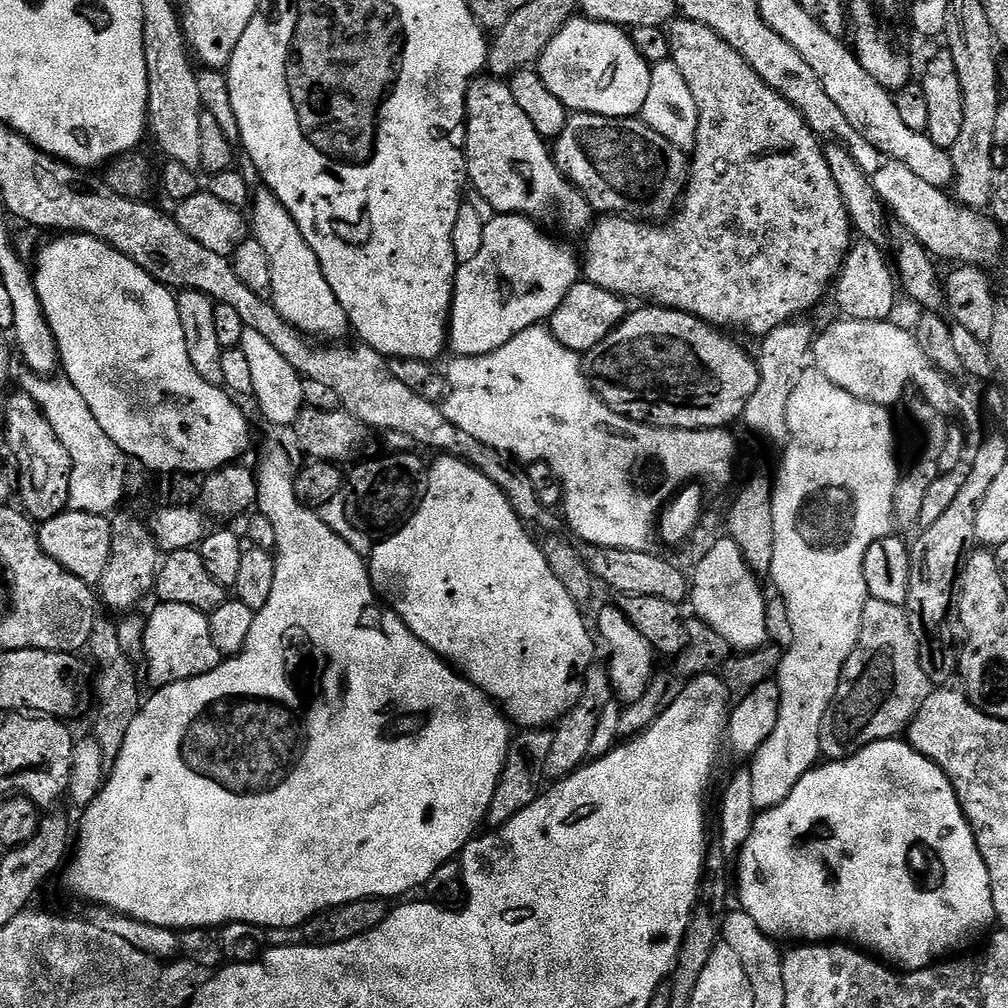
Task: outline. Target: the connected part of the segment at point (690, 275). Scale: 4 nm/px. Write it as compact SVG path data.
M677 19L670 28L670 43L672 46L671 63L682 74L686 86L690 86L690 94L694 94L696 105L700 111L696 147L690 156L690 171L688 186L684 190L682 203L678 211L661 226L656 222L641 222L624 214L608 214L597 219L587 233L588 245L582 256L582 272L587 283L623 296L640 300L636 302L651 302L662 308L675 308L677 312L689 312L697 316L705 324L711 324L720 330L737 328L740 332L749 332L752 336L763 338L771 334L775 328L803 317L824 295L829 295L834 281L840 274L844 258L854 243L852 219L848 217L846 202L838 190L838 182L834 182L834 174L830 174L828 160L824 156L821 137L813 132L804 120L804 115L782 94L778 94L766 81L734 49L728 45L714 30L702 26L693 20Z

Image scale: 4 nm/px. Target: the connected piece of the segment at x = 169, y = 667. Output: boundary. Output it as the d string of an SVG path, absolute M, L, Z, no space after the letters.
M181 604L155 605L144 626L144 660L148 664L148 676L153 685L163 686L174 682L186 682L217 668L222 662L214 638L210 638L210 622L203 612Z

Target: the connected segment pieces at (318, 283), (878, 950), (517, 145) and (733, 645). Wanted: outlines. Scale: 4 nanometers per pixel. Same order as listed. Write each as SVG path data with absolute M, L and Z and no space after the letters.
M267 190L257 191L251 212L251 235L258 242L262 242L262 250L266 250L266 258L270 258L270 303L276 307L278 314L310 338L336 338L344 332L347 333L350 326L348 316L342 310L338 298L334 298L334 292L330 290L330 284L322 274L316 255L302 238L288 211L278 202L276 195Z
M900 738L895 740L879 740L870 746L866 746L860 753L858 753L858 755L851 756L848 760L824 762L815 768L811 768L809 772L798 781L794 786L794 790L781 804L761 811L759 815L755 817L753 822L753 832L750 834L749 840L745 842L743 851L740 852L738 862L740 862L739 907L743 909L743 912L748 914L750 918L754 918L754 922L758 922L760 929L768 933L769 936L773 938L789 936L789 938L792 939L792 942L851 942L853 945L867 950L869 953L875 954L881 961L887 962L889 965L895 966L897 969L905 972L917 972L923 968L932 967L934 962L947 957L949 954L955 953L952 951L954 951L963 940L970 939L979 928L989 927L988 929L991 929L993 925L997 923L994 902L992 901L992 879L988 873L988 867L982 858L982 854L976 851L976 835L972 832L971 826L968 825L968 819L965 818L964 812L960 809L960 803L956 797L956 791L954 790L951 780L948 779L946 773L930 758L926 758L918 750L914 750L911 744Z
M477 78L468 86L468 107L466 109L466 155L467 179L476 187L476 192L489 204L496 214L526 216L545 229L557 228L568 236L587 233L594 220L594 209L581 194L580 189L560 171L553 153L546 145L545 137L530 122L528 108L516 101L516 96L500 78Z
M723 538L696 564L690 576L690 605L697 617L718 632L732 650L752 652L769 643L768 604L757 573L731 538Z

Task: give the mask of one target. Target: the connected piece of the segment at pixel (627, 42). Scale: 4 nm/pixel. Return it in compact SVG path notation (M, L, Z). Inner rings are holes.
M587 18L569 20L546 46L538 61L539 68L540 80L548 87L547 95L560 100L565 108L576 114L632 116L636 112L637 115L643 113L646 94L650 94L651 67L642 54L638 54L631 35L616 24L601 24Z

